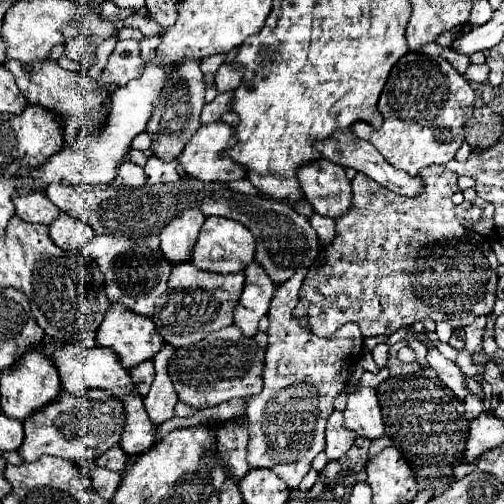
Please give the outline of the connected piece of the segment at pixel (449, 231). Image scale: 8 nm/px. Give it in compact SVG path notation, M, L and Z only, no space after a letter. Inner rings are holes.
M426 166L418 176L424 180L420 196L396 194L362 172L352 180L352 206L336 218L336 238L324 248L330 258L326 258L326 266L318 274L306 278L298 310L294 310L314 334L332 336L346 322L356 322L364 338L390 336L416 320L448 322L452 328L464 328L474 318L488 316L494 310L498 260L490 242L480 234L470 234L454 216L452 196L460 190L458 176L446 166Z

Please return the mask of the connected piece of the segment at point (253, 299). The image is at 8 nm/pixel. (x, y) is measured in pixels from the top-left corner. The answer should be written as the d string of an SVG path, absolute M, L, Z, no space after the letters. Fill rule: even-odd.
M258 262L246 266L246 284L238 306L234 308L234 324L244 334L254 336L258 332L258 320L268 314L270 300L274 294L274 282Z

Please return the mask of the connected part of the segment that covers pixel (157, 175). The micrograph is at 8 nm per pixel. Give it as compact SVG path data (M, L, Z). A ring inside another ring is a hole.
M150 156L146 166L146 182L148 184L158 184L158 182L178 182L180 176L176 172L176 160L164 162L158 156Z

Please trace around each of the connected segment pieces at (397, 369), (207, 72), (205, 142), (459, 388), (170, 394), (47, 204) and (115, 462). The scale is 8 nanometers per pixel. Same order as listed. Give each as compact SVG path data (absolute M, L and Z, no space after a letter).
M396 342L396 344L392 344L392 346L390 346L386 368L390 370L390 374L392 374L392 376L406 376L406 374L412 374L412 372L416 372L416 370L420 368L420 364L418 364L418 362L404 364L404 362L400 362L400 360L398 360L398 350L400 350L402 346L408 346L408 342Z
M212 54L206 60L202 60L202 72L206 78L206 100L212 100L218 94L214 90L214 76L216 76L218 66L224 64L224 60L226 60L226 54Z
M226 122L204 124L186 142L184 152L178 156L178 162L182 164L182 168L188 176L194 176L204 182L234 182L234 180L246 178L246 170L242 168L242 164L230 160L230 156L224 154L230 146L234 146L234 142L236 142L236 130L230 124L226 124Z
M434 346L428 348L426 360L428 360L428 364L438 372L438 378L442 380L442 384L448 386L448 388L456 394L458 400L464 400L466 388L464 388L464 374L462 374L462 370L460 370L454 362L446 360L446 358L438 352L438 348L434 348Z
M164 344L162 350L154 356L154 366L156 366L156 378L150 386L148 396L144 398L144 406L148 410L150 420L158 426L174 416L174 406L178 402L178 394L174 390L174 384L168 374L168 362L174 354L172 344Z
M42 192L16 194L14 206L16 214L30 224L50 224L60 214L60 208L54 206Z
M114 444L110 450L106 450L106 454L102 454L98 460L96 460L96 466L100 468L108 468L108 470L114 470L114 472L122 472L128 464L128 456L122 452L120 444Z

